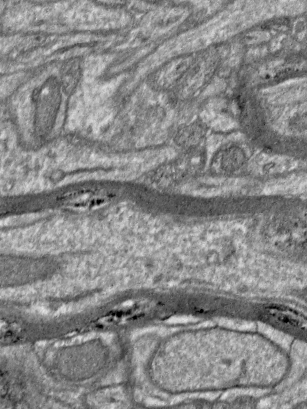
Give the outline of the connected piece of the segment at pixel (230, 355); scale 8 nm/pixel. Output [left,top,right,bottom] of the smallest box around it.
[149,328,288,393]

